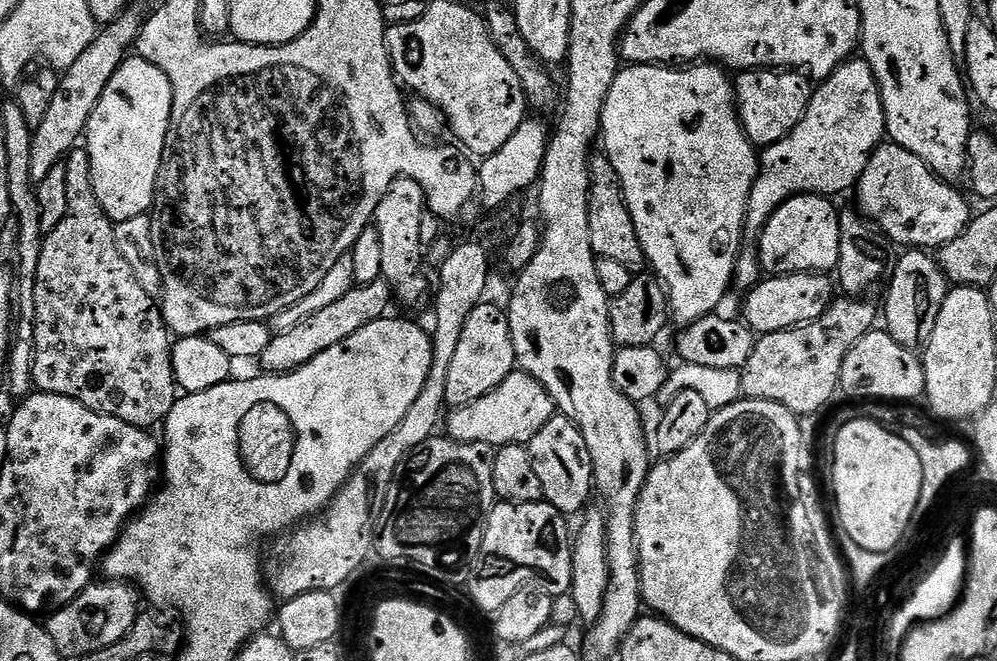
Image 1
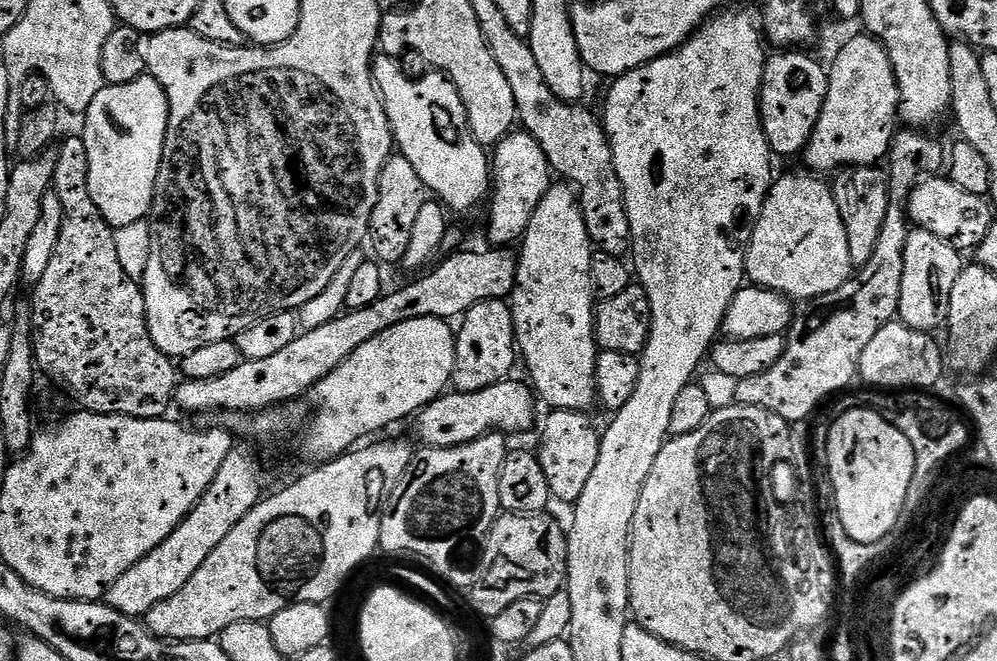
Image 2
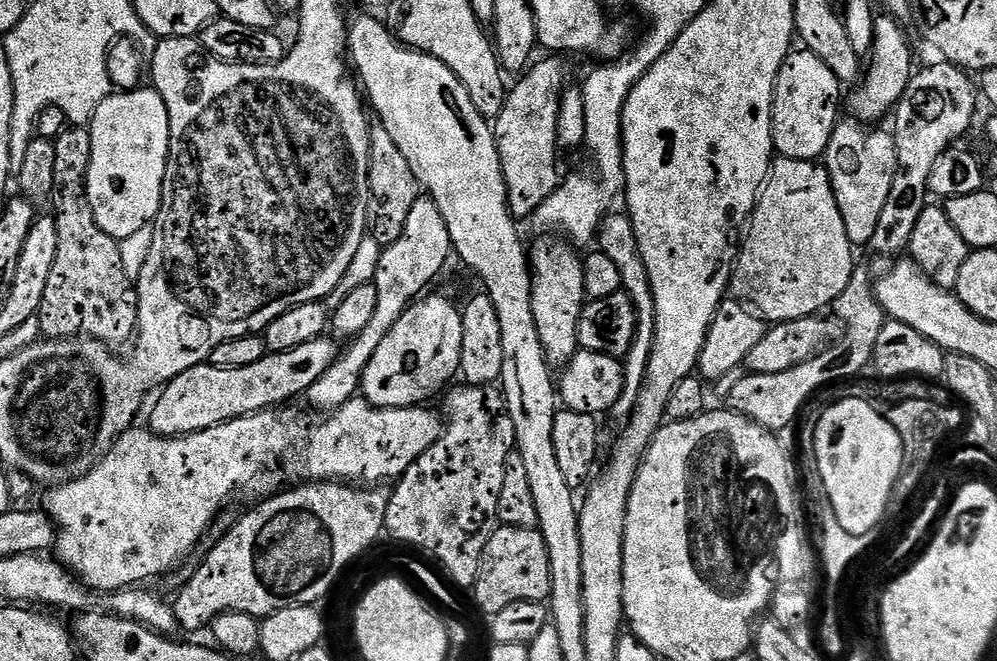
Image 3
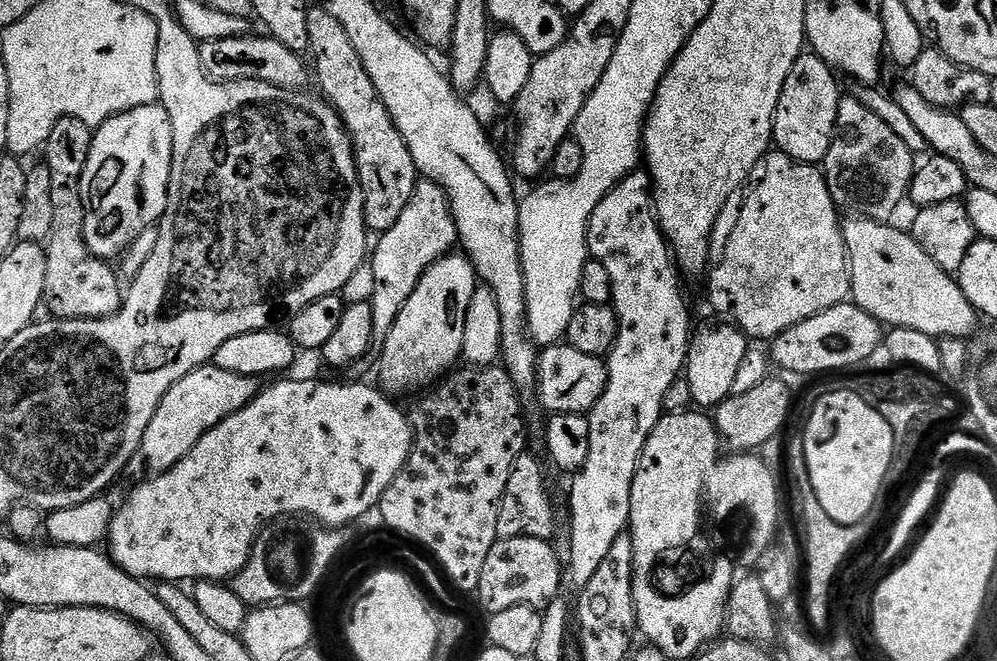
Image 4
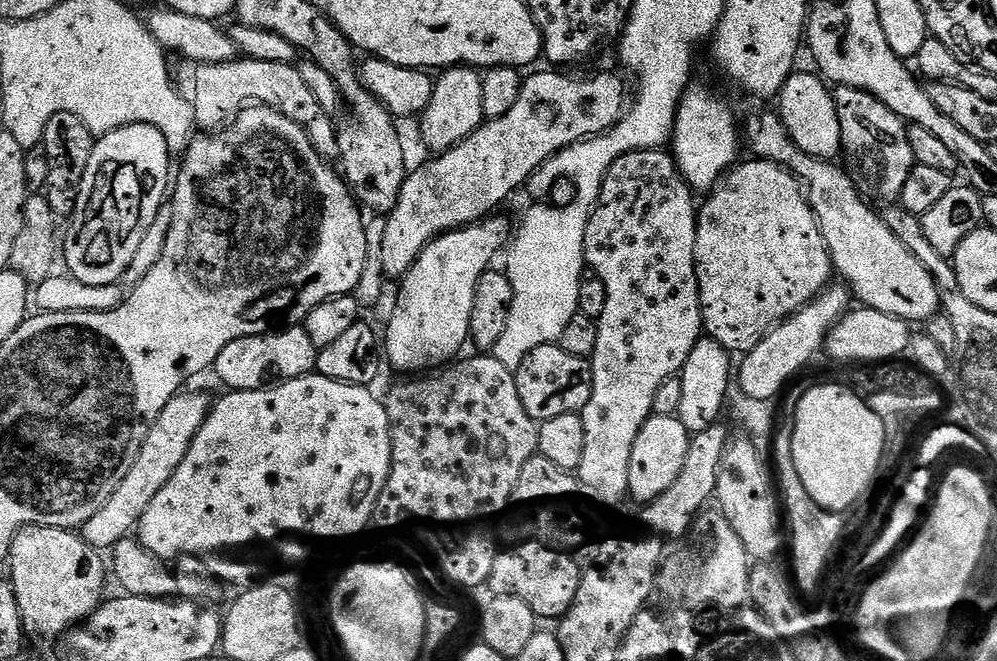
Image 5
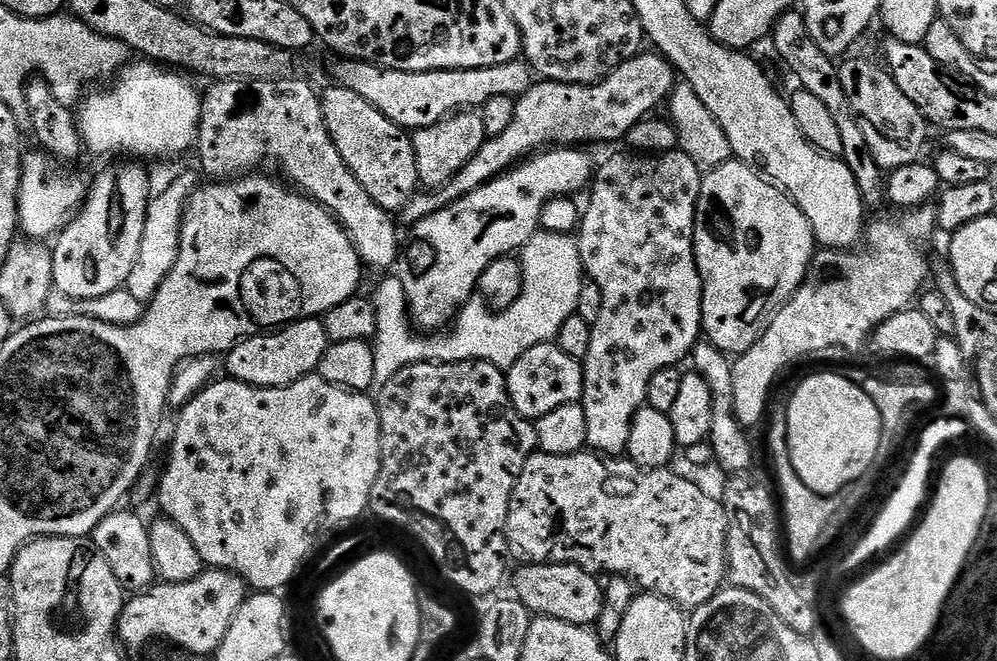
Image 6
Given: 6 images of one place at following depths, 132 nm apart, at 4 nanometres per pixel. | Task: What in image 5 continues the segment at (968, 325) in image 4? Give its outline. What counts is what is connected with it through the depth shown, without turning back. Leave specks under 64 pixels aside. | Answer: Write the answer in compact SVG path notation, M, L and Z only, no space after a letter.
M775 111L764 112L761 116L754 117L749 122L748 128L746 124L746 140L747 143L748 140L752 143L751 155L753 157L761 160L773 160L776 164L787 168L797 180L806 185L808 205L816 213L816 221L820 223L820 233L824 235L824 241L828 243L828 253L832 255L835 271L839 275L840 272L844 275L843 283L847 285L855 299L856 296L860 299L857 301L863 307L882 310L882 314L894 314L909 322L915 322L915 320L927 322L941 311L940 291L936 280L912 251L885 226L881 213L875 212L860 197L862 192L857 181L843 167L840 169L836 162L819 160L806 154L788 137L788 131L784 129L784 124Z

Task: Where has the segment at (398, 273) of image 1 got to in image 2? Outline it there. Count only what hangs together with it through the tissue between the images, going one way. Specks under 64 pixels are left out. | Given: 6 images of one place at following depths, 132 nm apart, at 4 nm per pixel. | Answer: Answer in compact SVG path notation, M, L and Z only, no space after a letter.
M399 154L389 156L386 166L382 166L380 185L378 186L378 202L374 202L374 214L370 214L367 243L376 251L375 259L381 265L399 265L403 261L406 250L410 247L410 237L418 219L422 206L430 198L422 178L414 171L414 166L406 162Z

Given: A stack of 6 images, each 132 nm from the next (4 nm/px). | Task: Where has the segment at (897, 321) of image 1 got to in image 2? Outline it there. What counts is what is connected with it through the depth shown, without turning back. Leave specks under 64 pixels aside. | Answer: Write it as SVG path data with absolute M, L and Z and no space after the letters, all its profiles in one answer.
M913 227L906 238L906 258L902 262L902 290L900 291L899 323L919 332L936 334L947 325L950 293L958 282L962 267L961 249L950 246L938 234Z

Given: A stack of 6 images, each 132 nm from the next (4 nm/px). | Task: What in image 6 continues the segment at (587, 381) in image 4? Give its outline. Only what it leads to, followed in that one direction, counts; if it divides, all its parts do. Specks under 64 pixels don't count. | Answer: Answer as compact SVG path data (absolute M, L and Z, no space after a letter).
M555 342L539 344L526 350L526 354L522 354L522 358L514 362L514 366L506 369L506 375L510 402L514 402L514 410L518 410L522 418L533 422L550 414L550 410L558 410L558 406L574 404L584 398L583 363L570 358L570 354L562 351Z

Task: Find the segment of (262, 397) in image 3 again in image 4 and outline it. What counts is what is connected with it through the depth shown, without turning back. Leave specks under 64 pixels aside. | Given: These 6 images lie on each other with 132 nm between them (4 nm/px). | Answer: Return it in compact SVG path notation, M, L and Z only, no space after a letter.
M209 362L196 368L186 378L174 382L167 394L160 399L158 410L154 410L154 418L150 418L150 426L146 426L146 434L142 434L139 455L144 456L144 464L149 468L149 473L159 474L169 472L203 436L214 426L218 426L227 416L233 416L238 410L242 410L262 391L262 384L257 377L230 374L228 370L216 367L215 363Z

